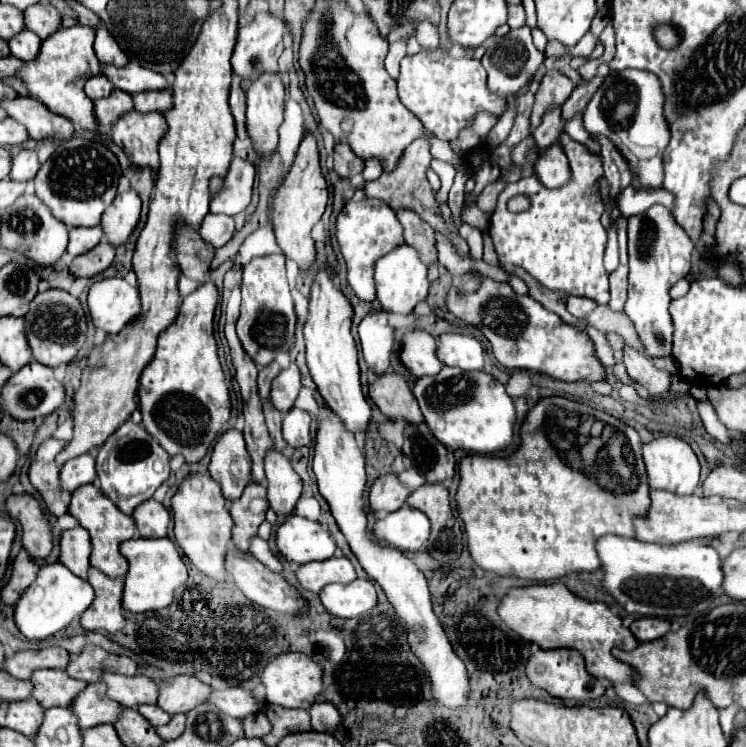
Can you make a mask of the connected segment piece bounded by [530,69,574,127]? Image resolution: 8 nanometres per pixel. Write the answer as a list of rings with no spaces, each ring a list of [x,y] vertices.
[[[552,69],[548,71],[542,81],[540,81],[540,89],[536,91],[536,103],[532,109],[532,127],[538,127],[542,123],[542,115],[546,113],[546,109],[550,109],[550,105],[562,105],[570,93],[574,89],[574,83],[560,71]]]

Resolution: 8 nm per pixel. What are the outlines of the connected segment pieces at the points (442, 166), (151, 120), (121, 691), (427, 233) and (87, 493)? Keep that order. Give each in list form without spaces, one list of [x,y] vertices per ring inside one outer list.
[[[438,159],[432,161],[432,169],[434,169],[434,171],[438,173],[438,177],[442,179],[442,187],[440,187],[440,191],[438,191],[436,197],[438,197],[442,203],[446,203],[448,191],[450,191],[450,187],[452,187],[452,181],[454,181],[456,171],[454,171],[454,167],[452,167],[450,163],[444,163],[444,161],[438,161]]]
[[[130,111],[112,125],[112,141],[132,163],[158,171],[158,143],[166,133],[166,119],[158,113]]]
[[[104,673],[102,681],[108,687],[110,699],[116,699],[124,707],[138,707],[142,703],[156,703],[158,699],[158,685],[148,679],[146,675],[118,675],[118,673]]]
[[[398,211],[396,215],[404,227],[406,245],[410,245],[418,251],[418,255],[420,255],[422,263],[426,263],[426,267],[436,265],[438,263],[438,251],[436,251],[434,229],[412,211]]]
[[[84,485],[72,493],[72,501],[68,505],[68,513],[88,529],[92,537],[92,555],[90,555],[90,565],[102,571],[108,577],[124,577],[128,571],[128,561],[122,557],[118,551],[120,543],[130,539],[134,535],[134,519],[126,513],[122,513],[98,487],[94,485]]]

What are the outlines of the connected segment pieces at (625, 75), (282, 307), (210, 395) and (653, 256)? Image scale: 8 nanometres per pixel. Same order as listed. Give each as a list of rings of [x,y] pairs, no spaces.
[[[626,69],[626,71],[610,71],[610,75],[604,79],[604,83],[598,87],[594,97],[584,109],[584,127],[592,135],[604,135],[608,137],[616,149],[626,159],[634,179],[634,189],[662,189],[662,153],[670,141],[670,131],[666,127],[664,119],[664,95],[660,79],[650,71],[638,71],[638,69]]]
[[[274,253],[254,257],[250,263],[242,265],[240,291],[242,291],[242,307],[240,307],[240,319],[236,323],[238,337],[242,341],[244,351],[254,361],[258,361],[260,365],[268,365],[280,351],[288,351],[294,345],[296,313],[290,295],[290,285],[286,279],[284,255]]]
[[[212,281],[182,299],[176,321],[158,337],[156,355],[142,371],[138,385],[142,425],[170,455],[184,455],[188,463],[196,463],[208,453],[230,417],[228,387],[214,339],[216,305],[218,287]]]
[[[660,203],[652,205],[640,215],[628,217],[628,253],[630,253],[630,279],[628,279],[628,301],[626,315],[636,327],[638,337],[642,339],[646,353],[650,357],[664,357],[672,353],[672,317],[668,313],[670,295],[668,289],[684,279],[690,271],[694,243],[674,223],[674,215]]]

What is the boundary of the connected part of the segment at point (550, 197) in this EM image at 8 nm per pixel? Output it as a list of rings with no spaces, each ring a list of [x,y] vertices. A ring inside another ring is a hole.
[[[560,133],[558,145],[570,161],[572,177],[580,181],[570,181],[562,189],[548,189],[538,181],[536,173],[532,173],[526,179],[508,183],[498,197],[496,211],[490,217],[488,233],[502,263],[520,265],[548,289],[562,289],[570,295],[588,297],[596,303],[608,303],[608,273],[602,265],[608,233],[600,223],[600,215],[604,211],[600,193],[600,179],[604,177],[602,157],[590,153],[580,143],[574,143],[574,139],[566,133]],[[520,193],[530,195],[532,207],[522,213],[510,213],[506,201]]]

